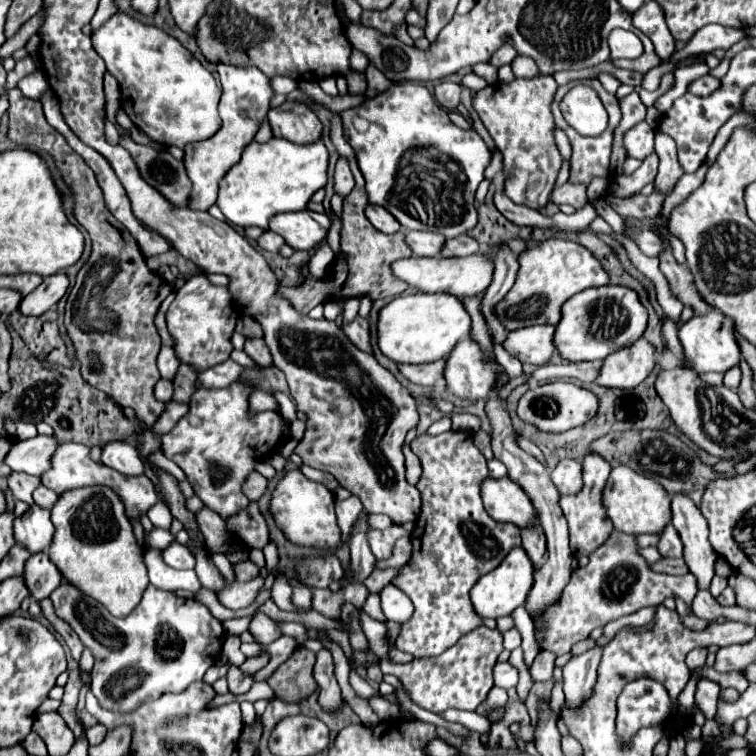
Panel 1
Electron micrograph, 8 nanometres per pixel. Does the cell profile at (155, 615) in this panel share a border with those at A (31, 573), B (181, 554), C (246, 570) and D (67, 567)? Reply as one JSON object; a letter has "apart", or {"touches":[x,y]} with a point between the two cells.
{"A":{"touches":[55,589]},"B":"apart","C":"apart","D":{"touches":[103,604]}}

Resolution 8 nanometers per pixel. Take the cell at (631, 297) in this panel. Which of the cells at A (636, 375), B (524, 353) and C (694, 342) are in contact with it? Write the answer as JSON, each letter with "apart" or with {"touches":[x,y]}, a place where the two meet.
{"A":{"touches":[622,348]},"B":{"touches":[554,340]},"C":"apart"}

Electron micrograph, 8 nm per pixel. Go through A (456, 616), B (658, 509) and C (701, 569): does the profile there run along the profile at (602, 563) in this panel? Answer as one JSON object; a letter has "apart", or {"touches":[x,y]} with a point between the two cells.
{"A":"apart","B":{"touches":[624,532]},"C":{"touches":[694,579]}}

